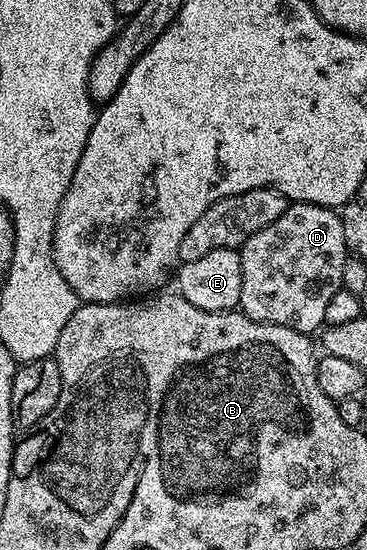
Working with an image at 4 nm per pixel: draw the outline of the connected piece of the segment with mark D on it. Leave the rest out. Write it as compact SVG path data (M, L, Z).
M289 202L288 208L266 229L258 229L239 247L242 261L242 297L239 310L259 323L282 325L311 336L325 326L326 305L342 290L342 265L350 257L343 218L333 208Z

